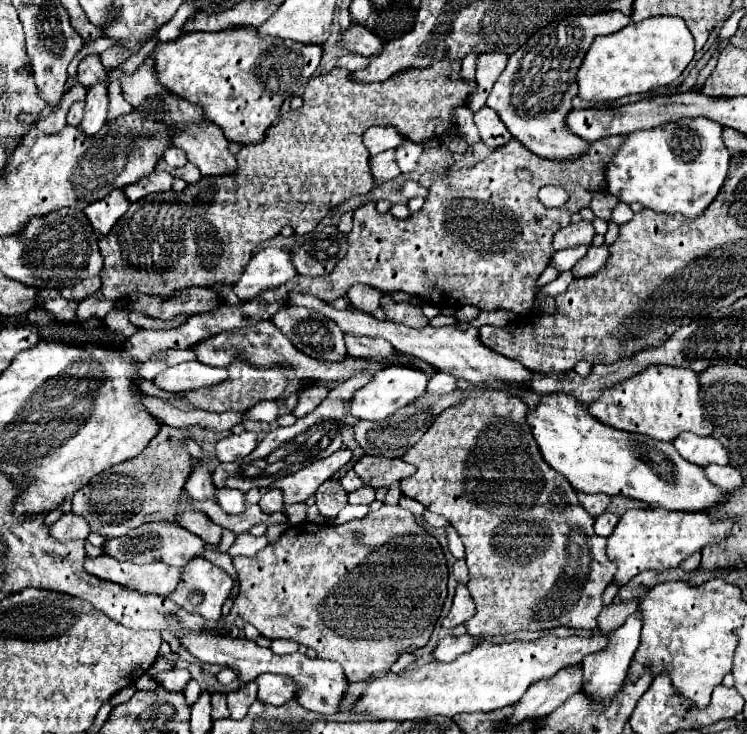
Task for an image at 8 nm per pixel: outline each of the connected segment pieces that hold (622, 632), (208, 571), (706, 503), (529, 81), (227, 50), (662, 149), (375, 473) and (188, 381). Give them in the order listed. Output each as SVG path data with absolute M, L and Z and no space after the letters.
M635 610L617 630L607 634L607 640L609 642L603 650L597 650L597 652L583 658L583 690L587 694L591 694L591 698L599 706L603 706L611 700L611 696L621 688L621 684L627 676L631 658L633 658L633 654L639 646L639 640L641 640L641 612Z
M197 556L183 568L183 580L169 596L169 600L187 612L217 622L221 618L221 608L231 594L231 588L233 580L223 568L211 564L203 556Z
M555 392L555 394L541 396L541 402L537 404L537 408L529 408L527 424L533 432L533 438L541 450L543 460L555 472L565 476L577 492L585 492L585 494L601 494L603 492L609 496L623 494L629 498L637 498L653 508L689 510L689 512L703 510L703 508L709 510L713 504L717 504L725 496L723 492L719 492L719 488L715 488L705 478L703 468L683 460L679 456L679 452L675 452L675 446L671 442L655 440L647 434L633 434L633 432L609 428L607 424L603 424L601 420L591 416L587 406L581 404L579 400L575 400L575 396L571 396L571 394Z
M601 12L601 14L591 14L591 16L581 14L581 16L567 16L559 22L551 22L549 26L535 32L535 36L531 36L531 40L527 40L527 44L523 44L523 48L519 48L519 52L509 56L507 68L497 78L493 90L487 98L487 106L491 106L495 112L499 112L499 116L503 118L503 122L505 122L507 130L513 134L513 138L519 140L534 154L551 160L569 160L569 158L581 156L589 144L579 136L571 136L563 128L563 116L567 116L567 112L573 108L571 98L577 94L575 74L577 74L581 60L585 58L595 36L619 32L629 22L631 22L629 16L625 16L623 12Z
M237 26L237 28L219 30L219 32L185 32L173 42L157 42L155 48L151 50L151 56L155 58L155 76L157 76L157 80L159 80L159 84L163 88L167 88L177 98L183 98L183 100L187 100L191 104L199 104L203 108L205 118L209 122L213 122L215 126L219 126L229 142L251 144L251 142L263 140L265 130L279 118L279 110L281 110L281 104L285 102L285 98L289 98L293 94L301 94L301 90L305 88L307 80L311 78L311 74L315 72L315 68L317 68L317 64L321 60L321 46L317 46L317 44L301 44L301 42L293 42L293 40L287 40L287 44L285 44L285 40L281 40L281 38L261 38L257 34L257 28L253 28L253 26Z
M697 116L697 118L679 118L677 122L659 124L651 130L635 130L625 136L623 144L619 146L617 154L611 156L611 160L605 166L605 184L607 192L619 198L619 202L633 204L639 202L645 208L651 208L655 212L667 212L667 214L687 214L687 218L699 216L717 196L721 190L727 170L729 170L729 158L731 152L723 144L723 126L715 120Z
M363 456L353 466L353 470L357 472L359 478L365 480L367 486L371 486L371 488L389 488L391 484L413 476L417 468L407 464L401 458L387 460L387 458L379 458L379 456Z
M183 362L161 372L153 380L153 384L167 392L185 392L217 384L223 378L227 378L227 372L221 368L207 368L205 364L197 362Z

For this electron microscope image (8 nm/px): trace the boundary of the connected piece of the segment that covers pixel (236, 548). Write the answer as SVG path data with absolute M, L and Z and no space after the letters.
M239 534L233 542L233 546L229 548L229 556L235 558L235 556L255 556L257 552L261 552L265 546L267 546L267 536L251 536L251 534Z

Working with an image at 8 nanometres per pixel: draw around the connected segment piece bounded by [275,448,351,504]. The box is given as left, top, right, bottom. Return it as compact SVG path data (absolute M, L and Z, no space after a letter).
M343 448L339 452L335 452L333 456L313 462L311 466L285 476L283 480L279 480L275 486L283 490L283 500L285 504L293 504L293 502L305 502L311 494L315 494L315 490L329 480L341 466L345 466L351 458L351 450Z

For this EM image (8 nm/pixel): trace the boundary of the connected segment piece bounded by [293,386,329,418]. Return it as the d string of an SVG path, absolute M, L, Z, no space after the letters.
M311 386L311 388L305 388L305 390L299 394L299 402L297 402L293 414L295 414L297 418L309 414L313 408L317 408L317 406L323 402L323 398L325 398L327 394L329 394L329 388L327 388L327 386Z

